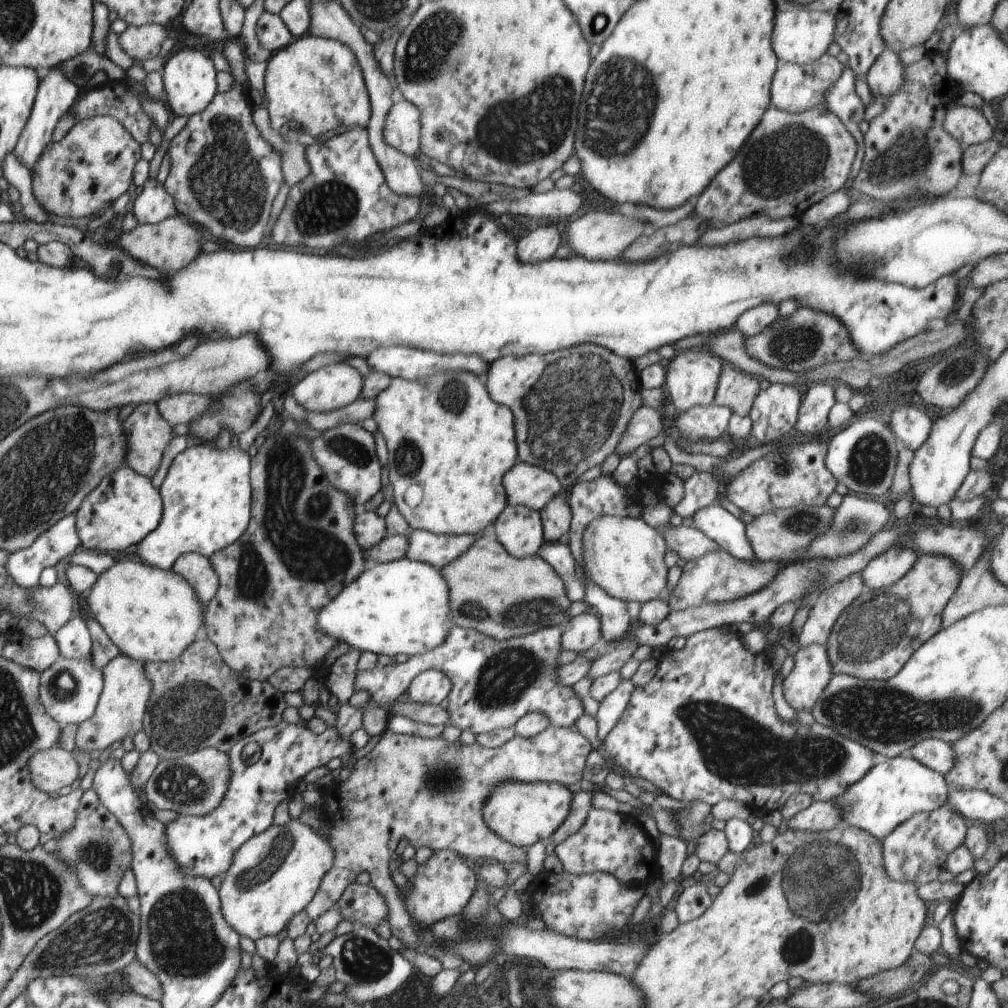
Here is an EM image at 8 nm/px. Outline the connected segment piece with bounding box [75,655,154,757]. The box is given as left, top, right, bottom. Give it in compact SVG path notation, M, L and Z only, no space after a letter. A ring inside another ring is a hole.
M118 655L102 668L102 678L102 694L98 698L96 710L88 720L78 725L75 746L85 753L104 757L124 738L134 738L143 730L154 687L144 672L144 663L127 655Z

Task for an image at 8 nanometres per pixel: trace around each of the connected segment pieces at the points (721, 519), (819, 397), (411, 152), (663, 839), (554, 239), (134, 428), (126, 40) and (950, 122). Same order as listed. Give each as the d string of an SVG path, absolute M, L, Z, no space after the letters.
M718 501L698 509L693 519L693 526L724 548L730 556L750 562L756 559L746 538L745 523L720 506Z
M820 383L808 390L802 400L794 432L819 434L828 422L828 415L836 403L834 387L831 384Z
M396 99L384 124L384 140L402 154L415 157L420 151L421 112L408 100Z
M659 831L660 846L658 851L658 858L655 866L660 868L659 876L663 882L674 880L677 882L680 876L682 862L687 857L688 848L681 840L670 834L662 834Z
M534 224L530 232L518 242L518 260L522 264L538 264L550 260L560 246L561 236L561 227L557 225Z
M151 402L135 406L122 428L128 442L125 463L138 474L152 478L160 468L164 448L174 438L172 426L160 416L157 403Z
M149 24L142 26L127 25L126 30L119 34L120 48L137 62L156 58L162 50L162 42L168 32L165 26Z
M956 106L948 110L944 128L964 148L992 140L997 131L992 119L988 119L981 110L968 106Z

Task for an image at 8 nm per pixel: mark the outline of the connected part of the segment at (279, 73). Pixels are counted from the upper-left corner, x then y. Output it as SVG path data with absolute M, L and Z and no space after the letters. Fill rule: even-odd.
M310 34L277 50L267 61L264 88L271 127L283 133L292 121L300 132L320 136L338 126L366 127L370 120L370 98L364 74L354 52L338 42Z

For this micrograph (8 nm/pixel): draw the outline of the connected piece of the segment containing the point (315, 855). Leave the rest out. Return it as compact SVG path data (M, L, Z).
M291 818L282 826L270 826L240 846L231 868L223 876L219 897L224 920L236 934L253 942L277 936L295 914L310 904L332 862L332 846L308 824Z

